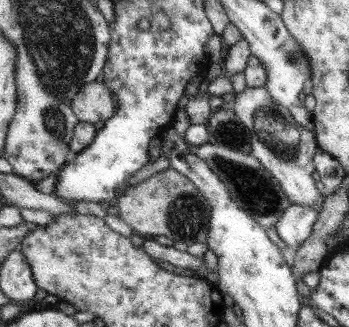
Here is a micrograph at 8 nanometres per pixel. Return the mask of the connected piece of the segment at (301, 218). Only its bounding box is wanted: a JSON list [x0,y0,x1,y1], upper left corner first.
[275,204,319,248]

